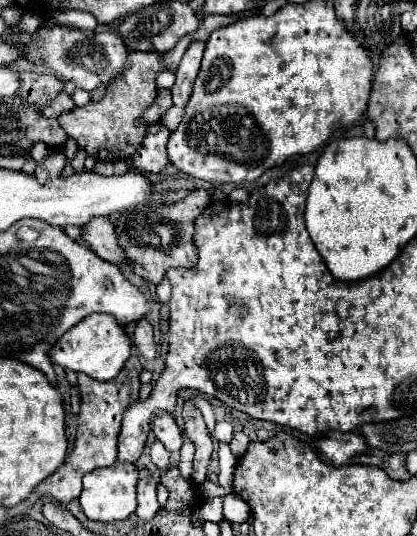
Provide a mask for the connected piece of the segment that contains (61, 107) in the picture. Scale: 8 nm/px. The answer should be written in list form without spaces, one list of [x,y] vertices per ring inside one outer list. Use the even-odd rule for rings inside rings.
[[[60,93],[42,113],[46,115],[46,117],[54,117],[54,119],[58,119],[62,113],[68,113],[68,111],[72,111],[76,105],[74,105],[74,101],[72,101],[72,97],[68,95],[68,93]]]

